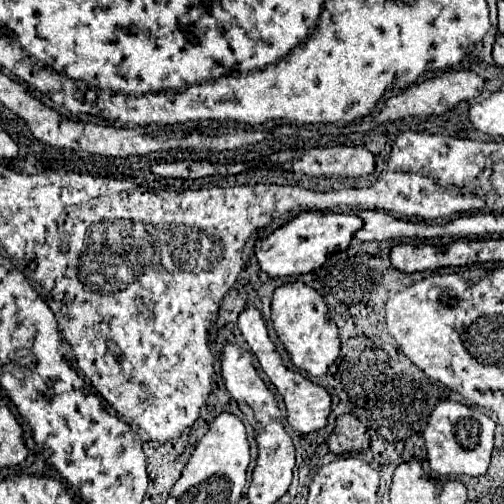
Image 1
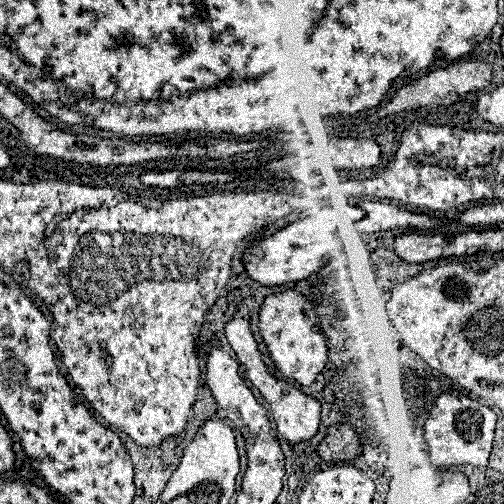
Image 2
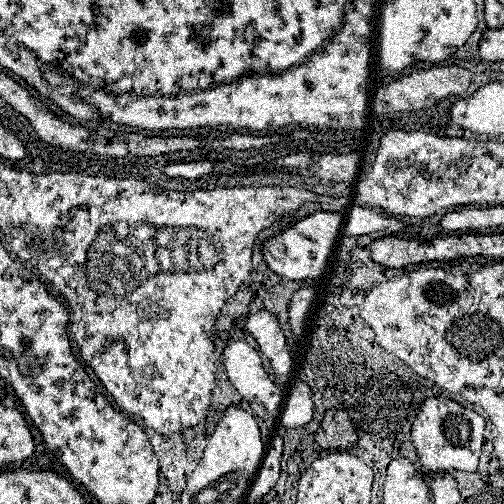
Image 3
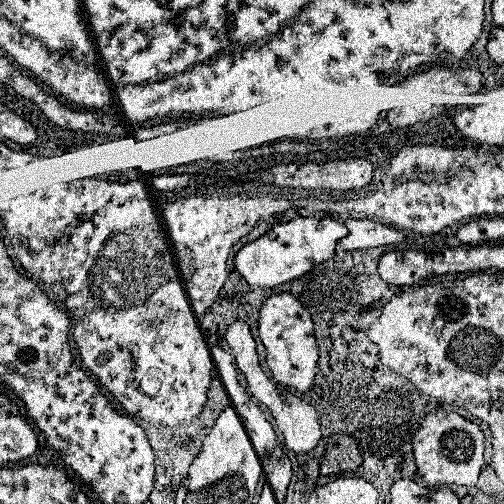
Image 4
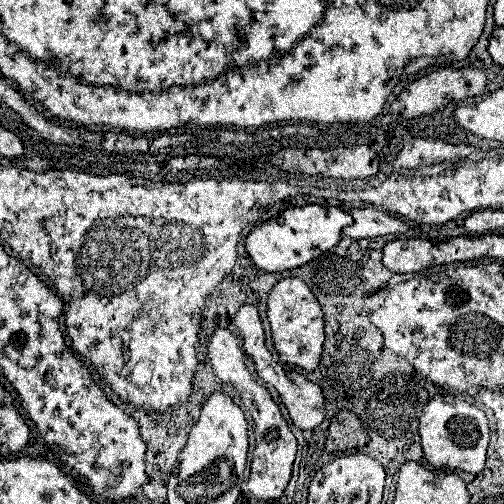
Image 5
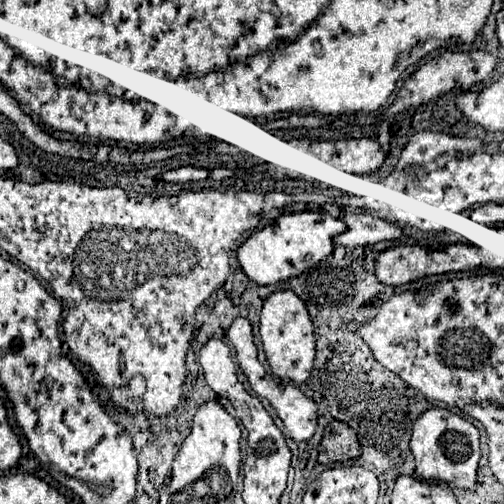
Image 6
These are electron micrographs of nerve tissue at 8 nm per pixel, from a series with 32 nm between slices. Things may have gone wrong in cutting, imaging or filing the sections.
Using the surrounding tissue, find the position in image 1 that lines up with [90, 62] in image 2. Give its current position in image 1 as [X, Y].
[93, 53]

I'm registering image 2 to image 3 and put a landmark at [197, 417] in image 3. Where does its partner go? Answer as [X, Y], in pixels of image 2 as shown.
[174, 424]

